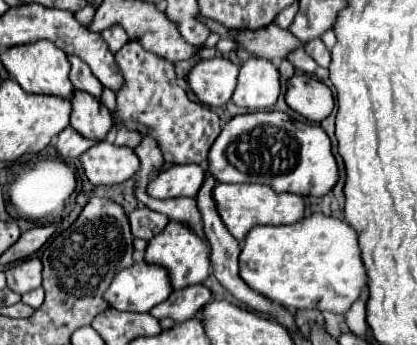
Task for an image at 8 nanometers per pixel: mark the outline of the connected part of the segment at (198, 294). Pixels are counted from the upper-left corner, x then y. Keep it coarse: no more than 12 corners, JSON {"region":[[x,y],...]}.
{"region":[[202,284],[174,290],[150,314],[158,320],[194,318],[212,292]]}

